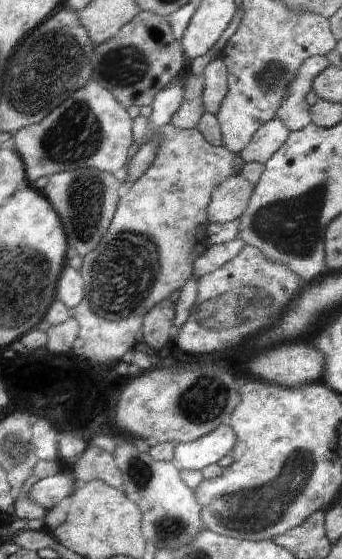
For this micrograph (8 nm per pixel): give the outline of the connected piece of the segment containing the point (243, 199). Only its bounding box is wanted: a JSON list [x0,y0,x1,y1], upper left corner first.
[208,173,255,224]

